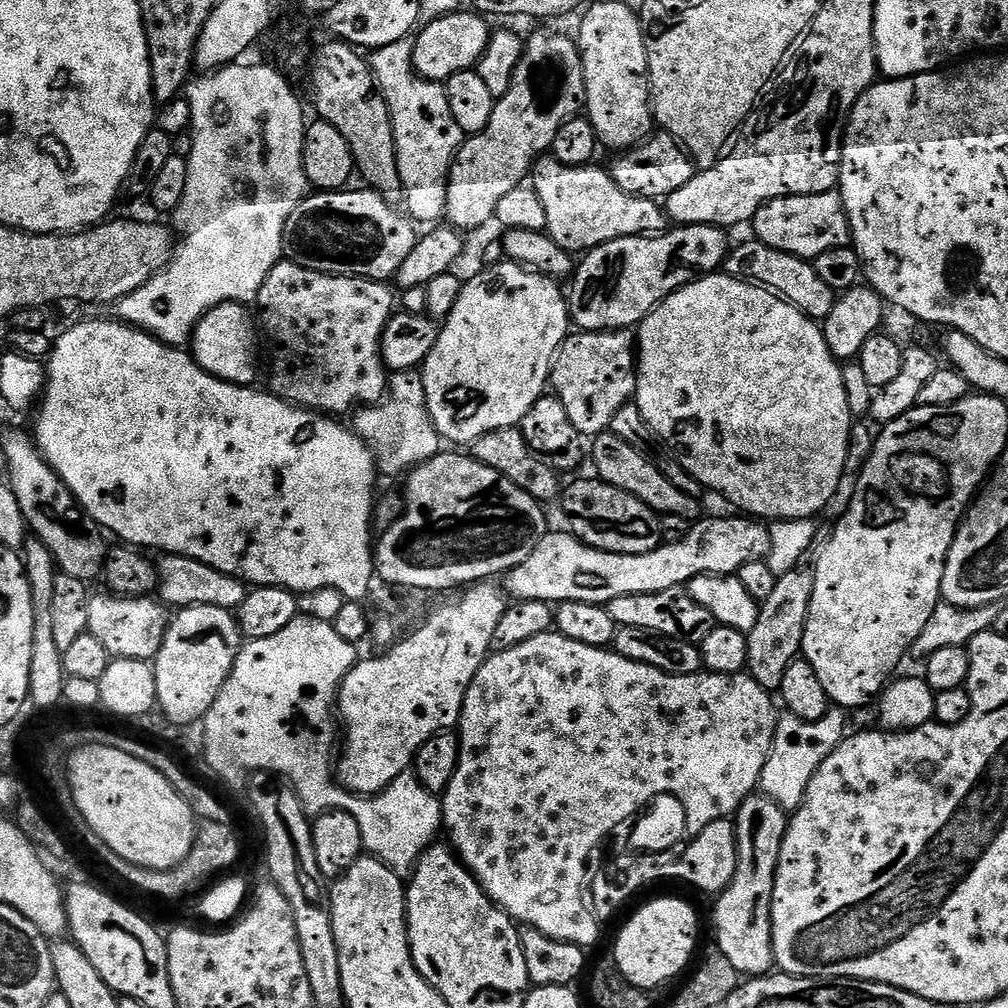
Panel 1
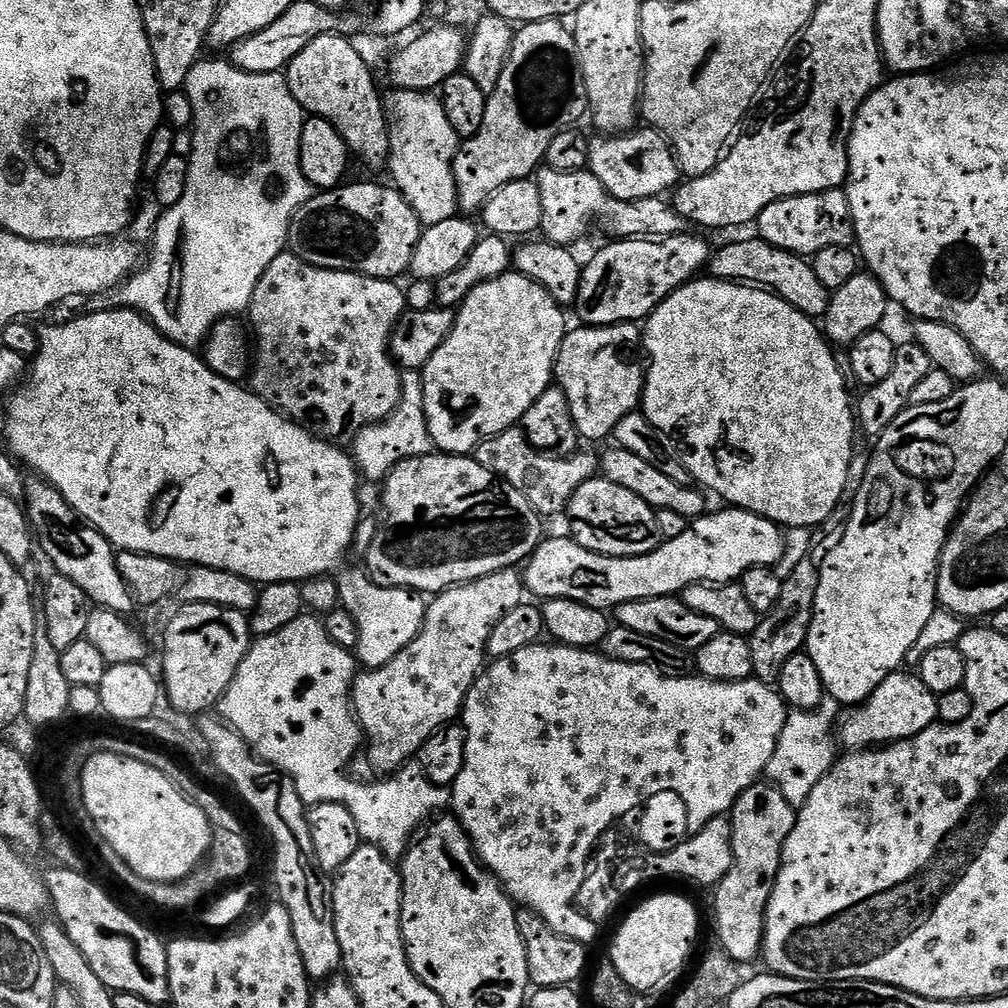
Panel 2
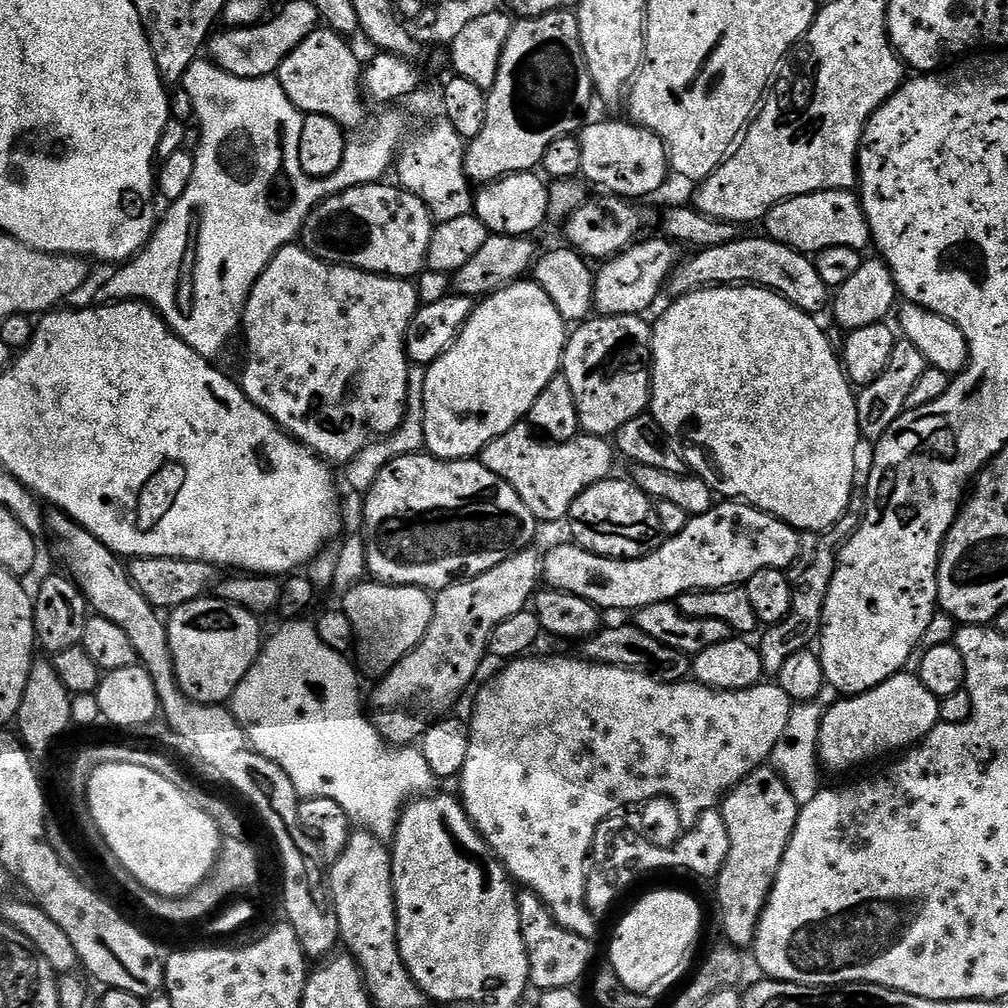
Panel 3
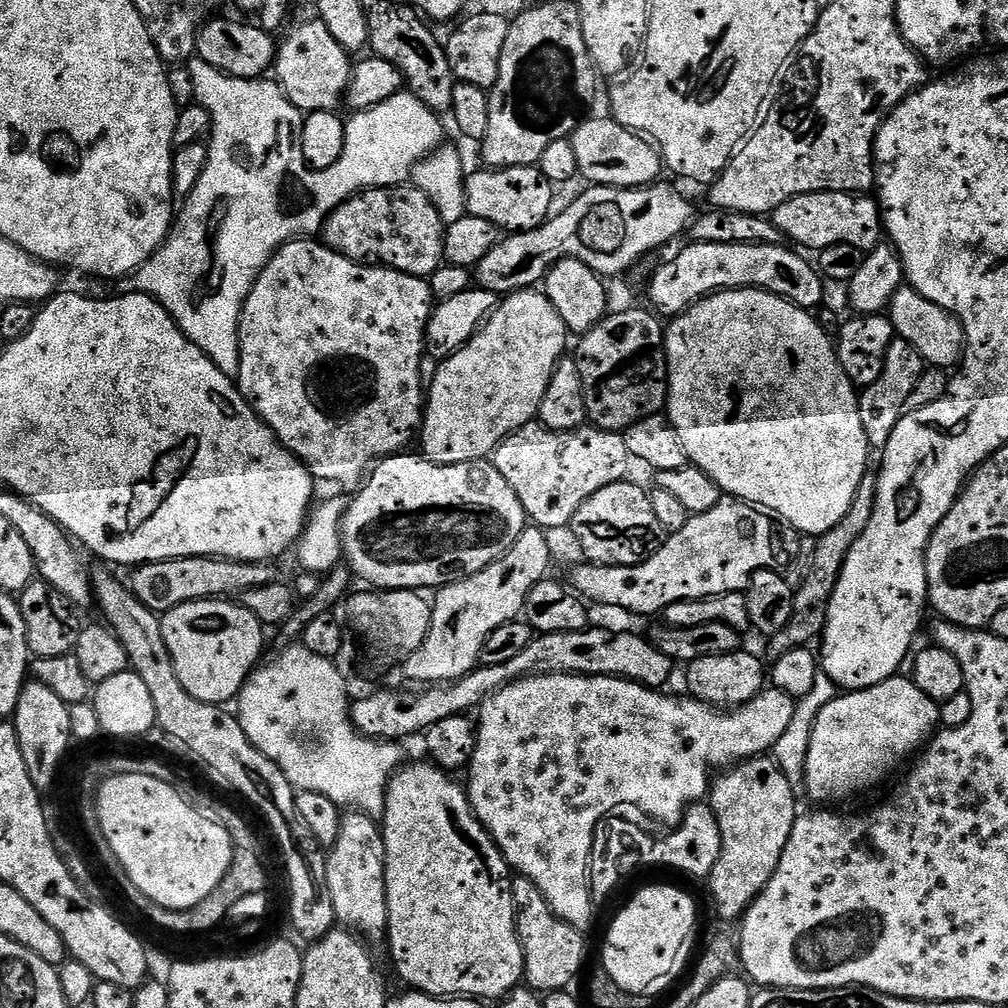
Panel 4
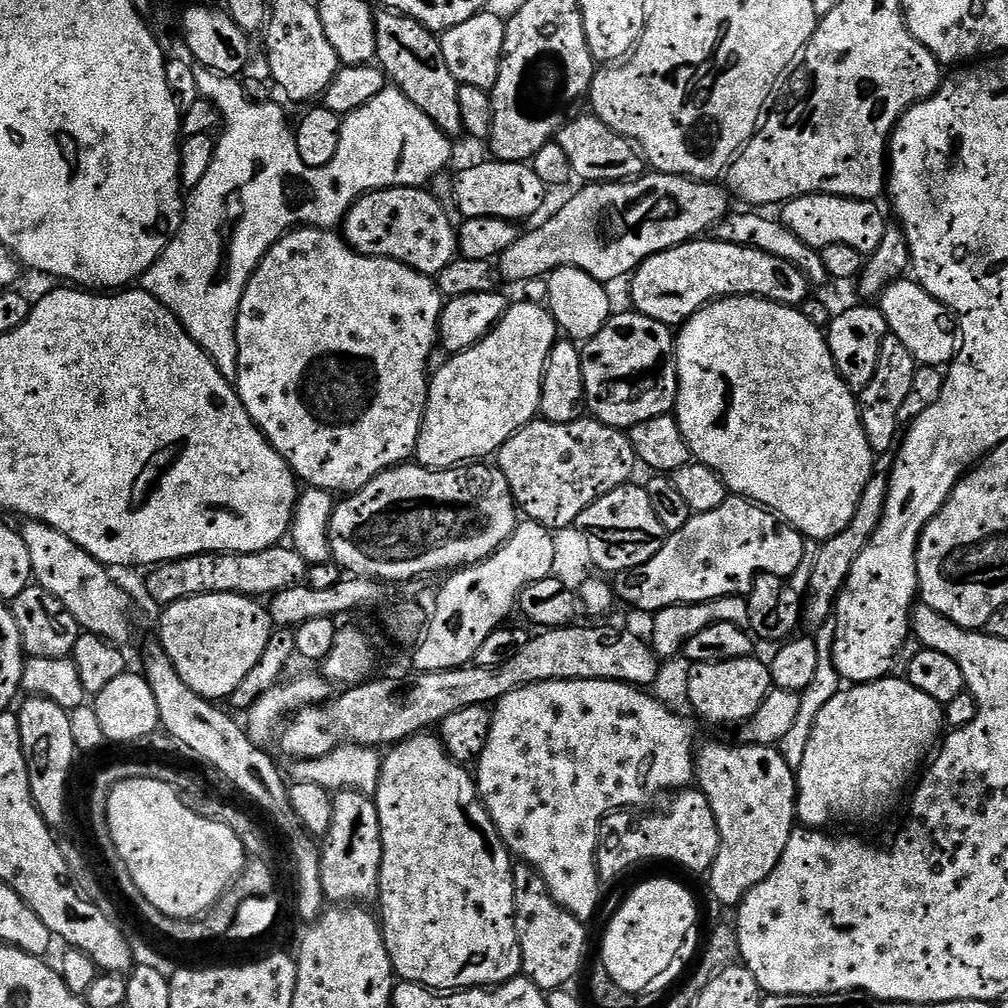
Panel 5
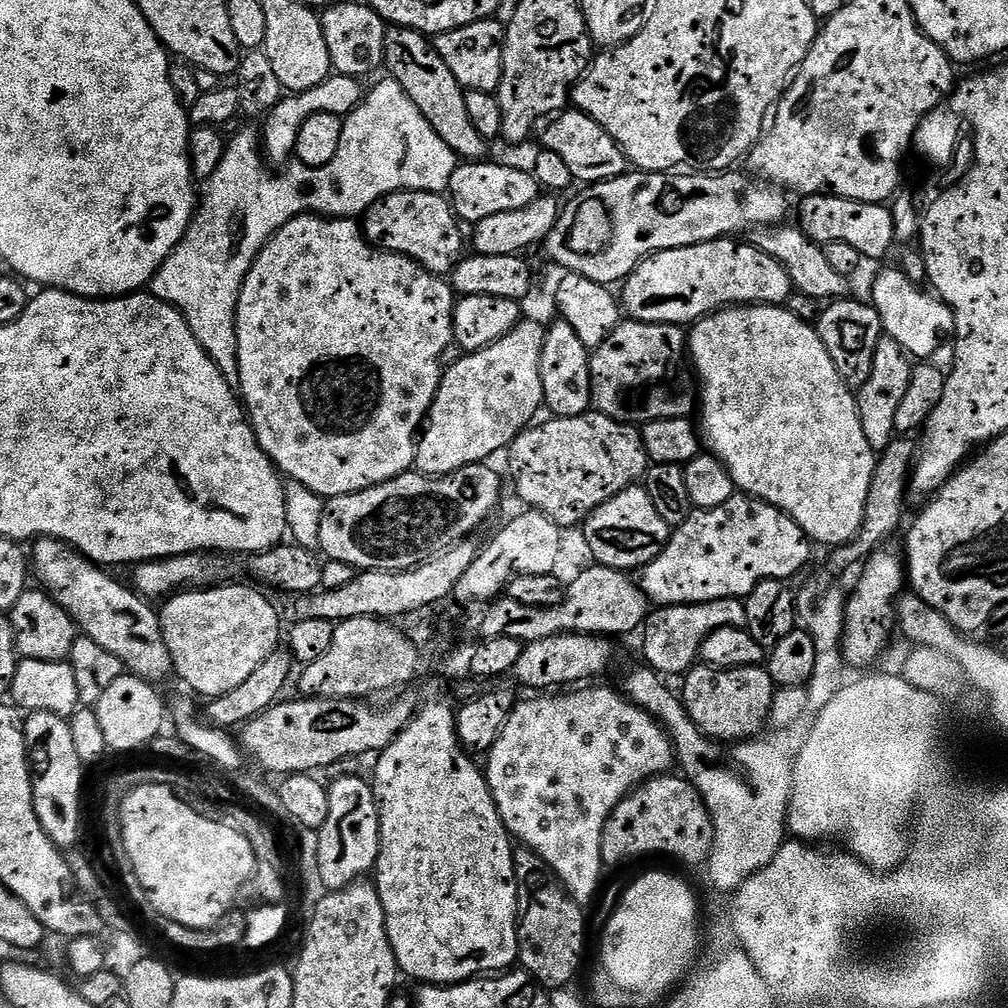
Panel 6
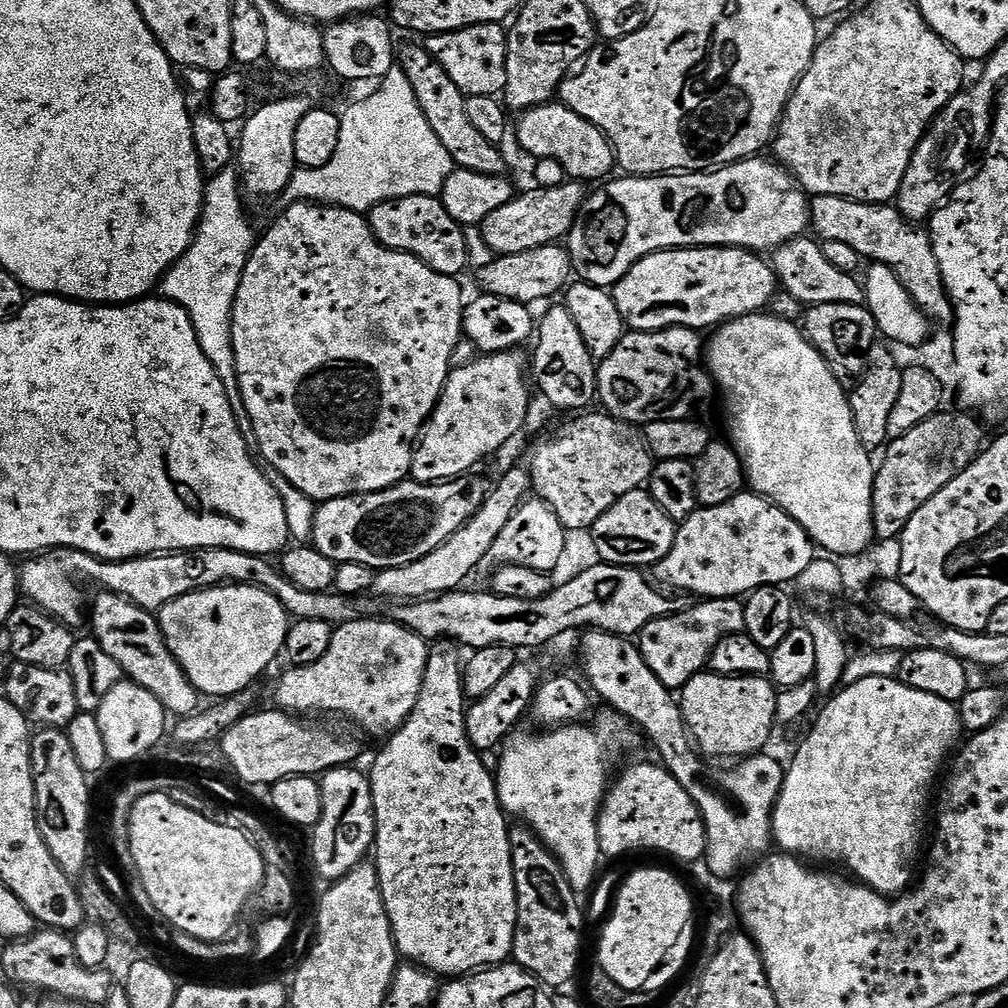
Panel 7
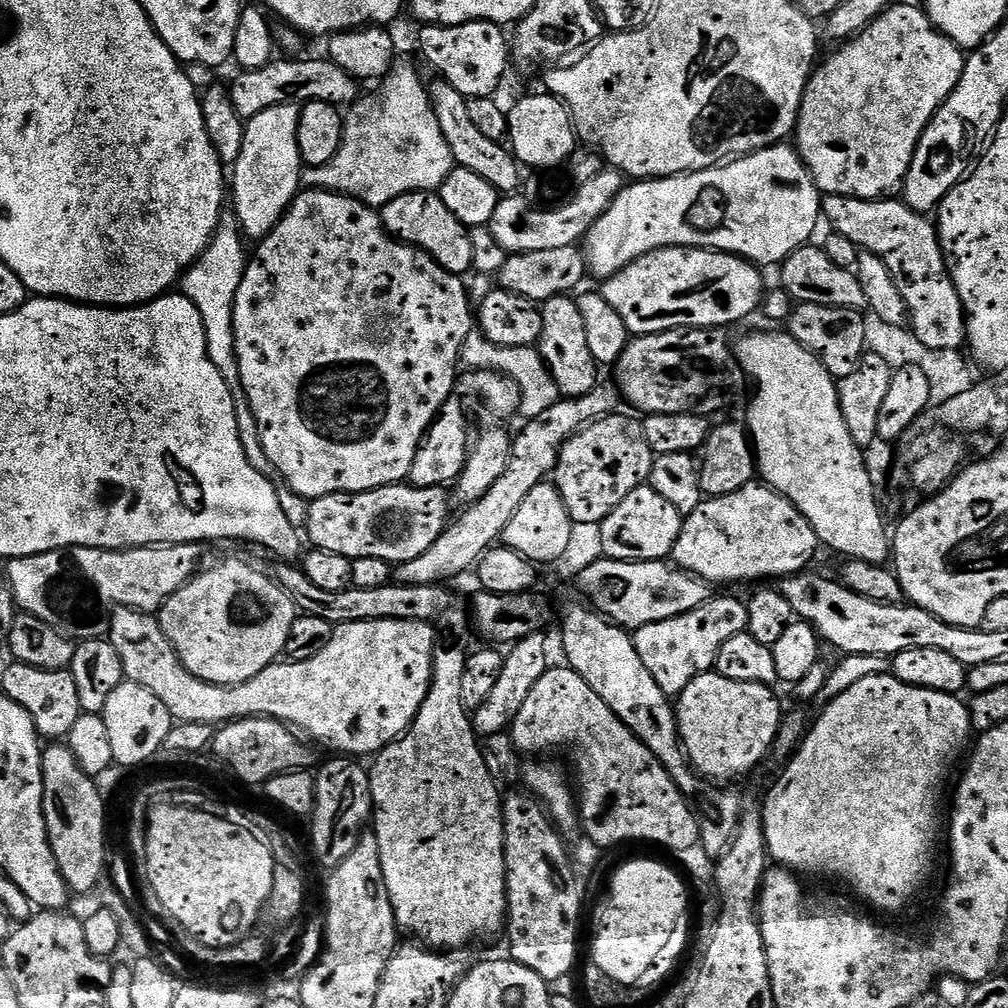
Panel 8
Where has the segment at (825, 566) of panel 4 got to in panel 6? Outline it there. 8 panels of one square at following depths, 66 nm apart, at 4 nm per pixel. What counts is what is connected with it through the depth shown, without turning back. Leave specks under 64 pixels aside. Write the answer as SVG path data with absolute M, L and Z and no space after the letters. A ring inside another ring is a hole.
M897 438L890 446L886 446L884 452L877 455L874 478L870 478L870 494L866 494L864 521L855 540L837 544L831 549L832 557L829 558L828 564L833 568L833 573L844 572L851 564L863 565L868 557L883 545L880 544L883 540L895 534L896 527L904 516L904 495L909 495L910 477L918 455L917 445L912 445L908 440L911 439Z

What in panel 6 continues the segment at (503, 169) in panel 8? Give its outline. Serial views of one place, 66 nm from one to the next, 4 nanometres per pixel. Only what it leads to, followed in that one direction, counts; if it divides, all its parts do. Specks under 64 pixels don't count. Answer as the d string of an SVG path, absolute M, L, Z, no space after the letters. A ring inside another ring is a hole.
M388 28L386 34L386 50L384 51L384 68L387 75L410 94L410 102L422 110L426 122L434 126L434 134L454 150L457 158L464 162L480 162L490 148L489 141L474 130L474 125L470 122L468 111L466 110L465 89L454 78L450 66L442 62L442 54L430 43L429 37L422 32L415 32L409 28Z

